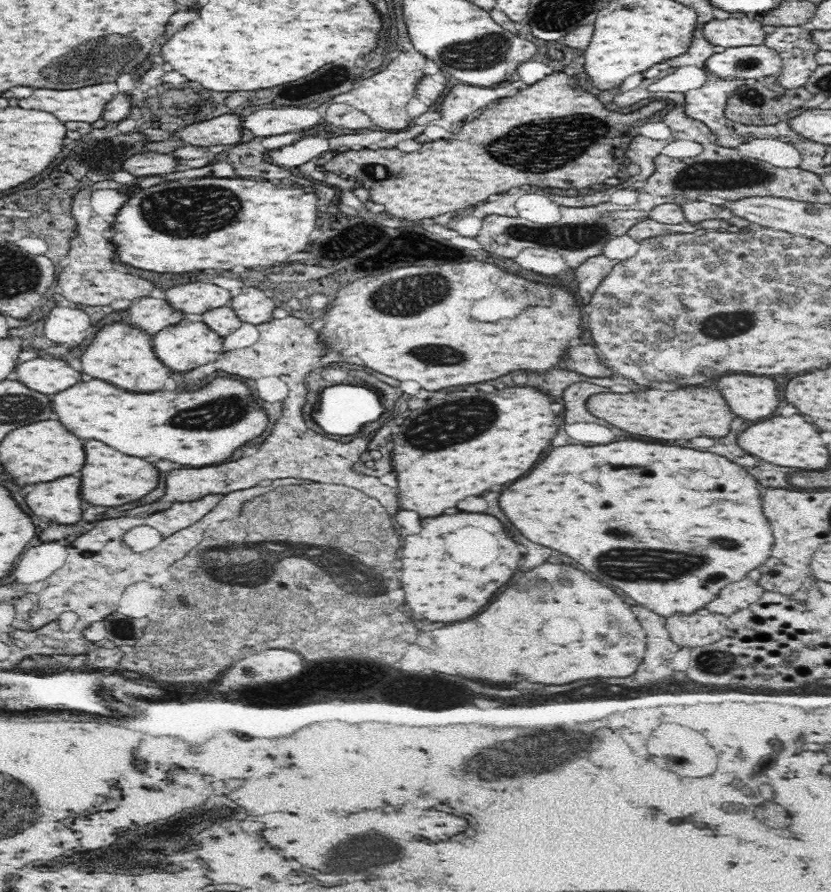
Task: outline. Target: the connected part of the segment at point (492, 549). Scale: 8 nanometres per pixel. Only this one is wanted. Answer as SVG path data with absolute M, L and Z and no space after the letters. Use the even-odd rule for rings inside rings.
M458 512L424 518L422 532L406 538L402 558L406 558L402 588L406 588L410 610L430 622L458 622L478 614L490 602L496 590L514 576L522 554L494 516ZM444 550L454 550L454 556Z

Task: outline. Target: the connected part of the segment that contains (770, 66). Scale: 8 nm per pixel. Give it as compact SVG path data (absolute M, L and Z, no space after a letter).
M765 44L726 48L706 59L706 69L716 76L742 79L747 83L778 75L782 64L781 56Z

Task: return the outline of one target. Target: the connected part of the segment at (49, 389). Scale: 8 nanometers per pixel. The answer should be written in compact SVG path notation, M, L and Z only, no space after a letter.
M41 355L34 360L17 364L12 378L20 380L30 389L46 395L56 395L66 388L82 382L82 373L74 369L65 360Z

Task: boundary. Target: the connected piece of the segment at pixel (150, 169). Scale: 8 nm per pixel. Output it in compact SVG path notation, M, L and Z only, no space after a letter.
M147 151L142 154L134 154L128 158L122 169L135 177L138 176L161 176L163 174L172 174L179 167L178 160L171 154L160 154L157 152Z

